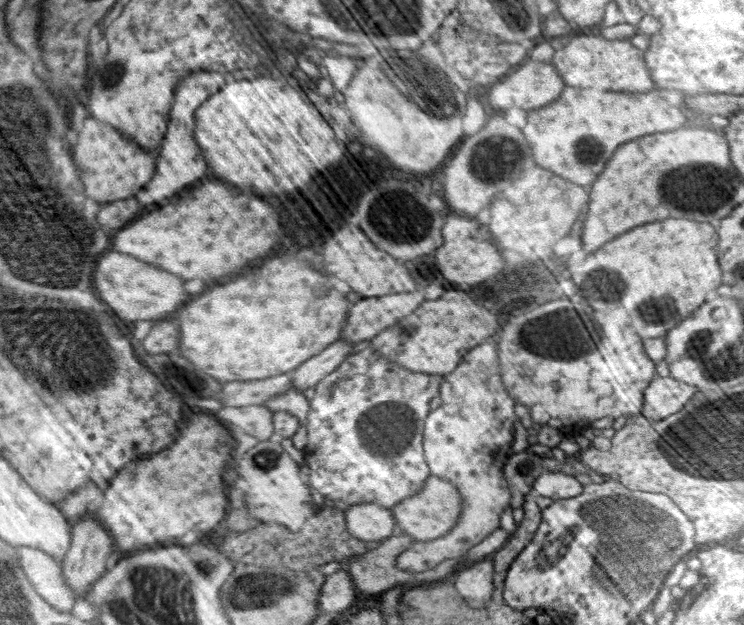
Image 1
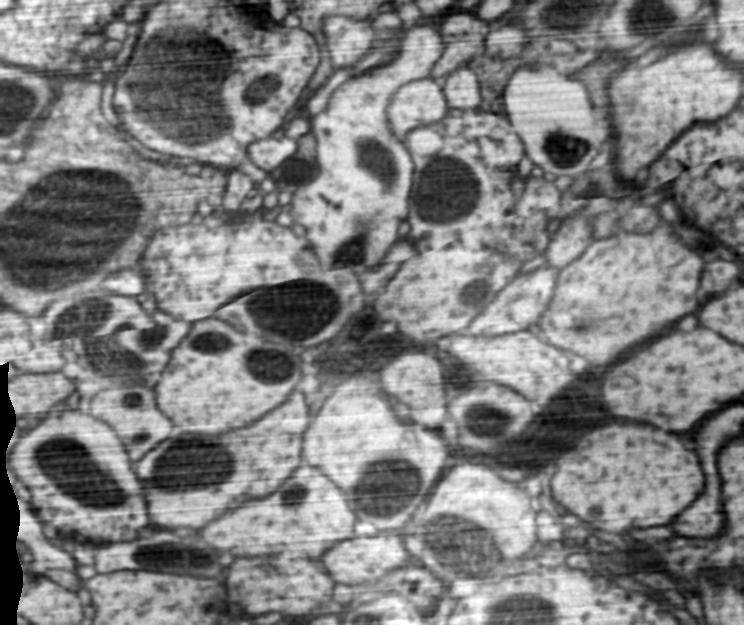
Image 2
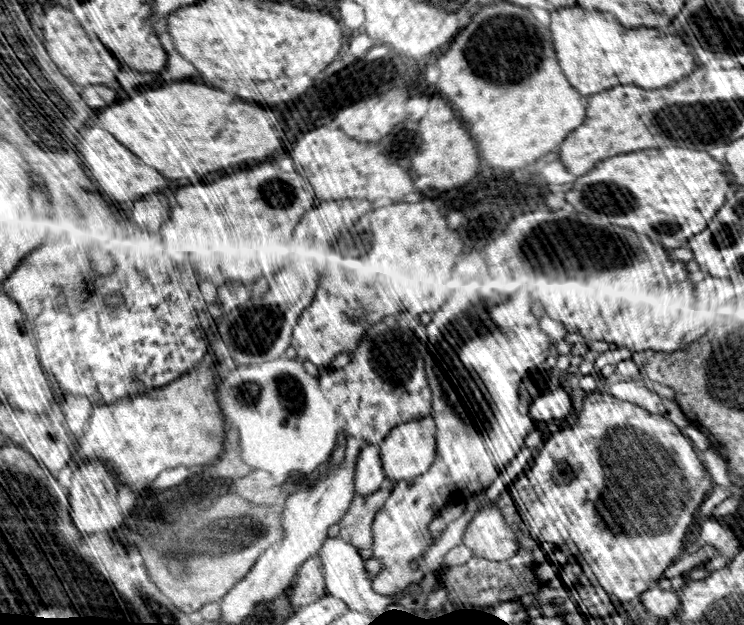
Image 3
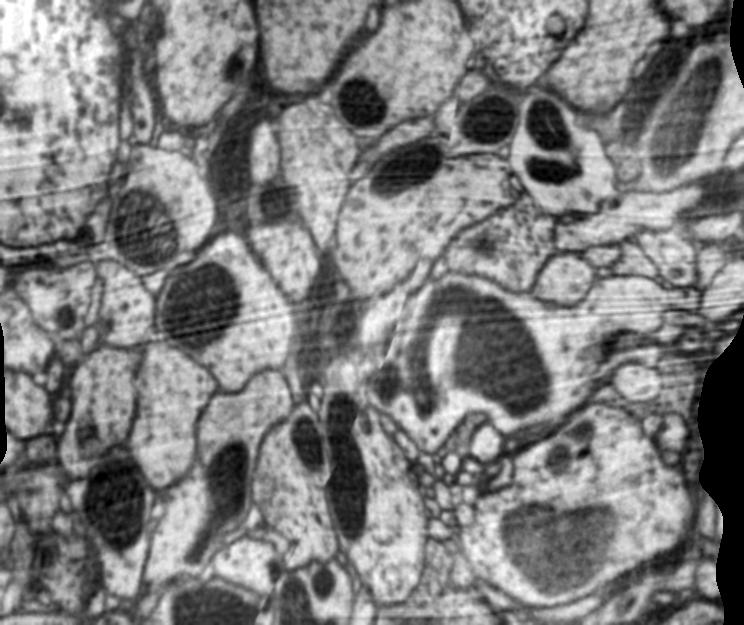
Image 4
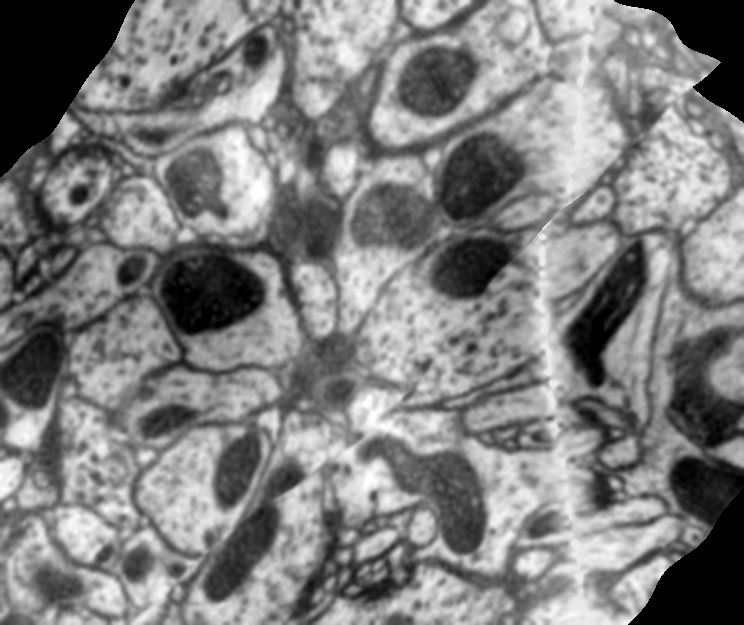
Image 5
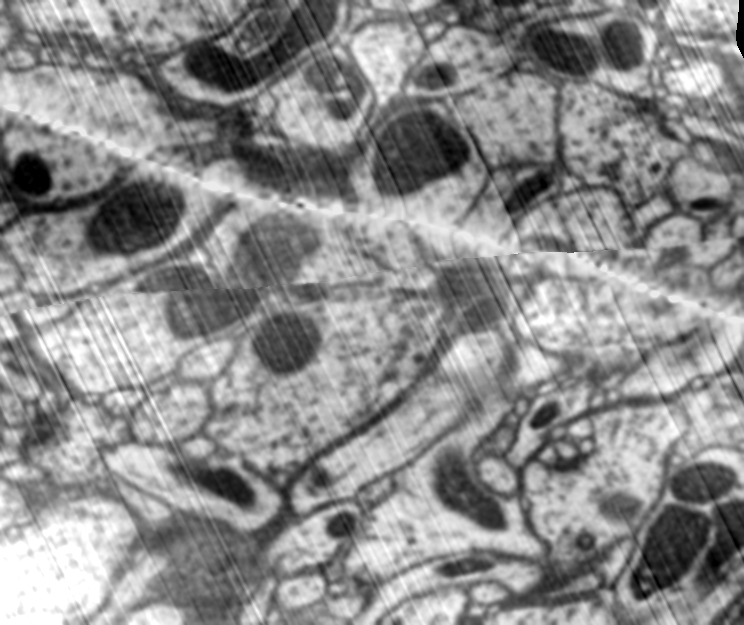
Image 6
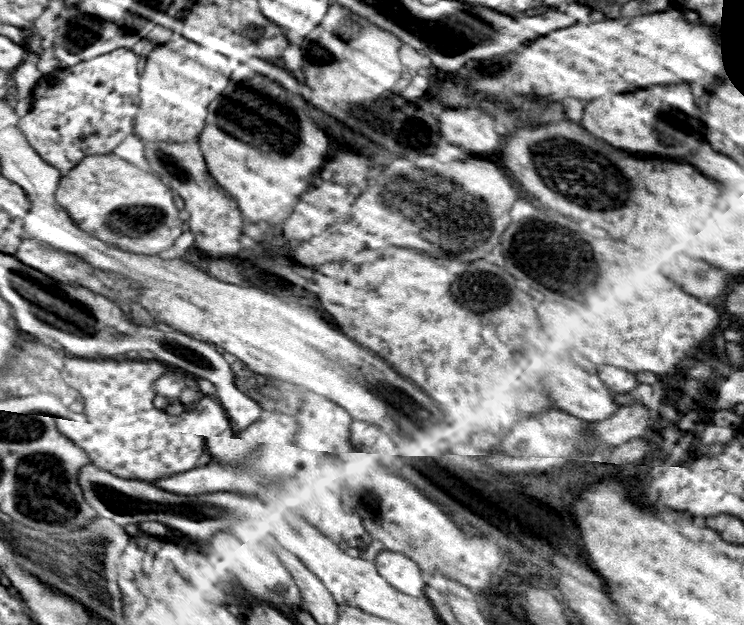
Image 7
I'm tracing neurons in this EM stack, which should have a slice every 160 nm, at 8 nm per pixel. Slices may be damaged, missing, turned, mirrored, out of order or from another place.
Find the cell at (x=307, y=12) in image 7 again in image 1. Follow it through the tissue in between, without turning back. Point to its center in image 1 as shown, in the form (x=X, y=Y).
(x=534, y=84)

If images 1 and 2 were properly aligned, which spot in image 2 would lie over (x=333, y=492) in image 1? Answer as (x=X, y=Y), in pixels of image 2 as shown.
(x=492, y=126)

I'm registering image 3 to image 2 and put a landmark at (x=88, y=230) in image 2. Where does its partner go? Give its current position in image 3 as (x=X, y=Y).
(x=743, y=355)

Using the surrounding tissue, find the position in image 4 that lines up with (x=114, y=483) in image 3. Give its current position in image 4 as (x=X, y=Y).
(x=652, y=19)

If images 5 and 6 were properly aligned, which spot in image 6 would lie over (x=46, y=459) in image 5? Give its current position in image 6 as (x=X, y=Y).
(x=639, y=112)

